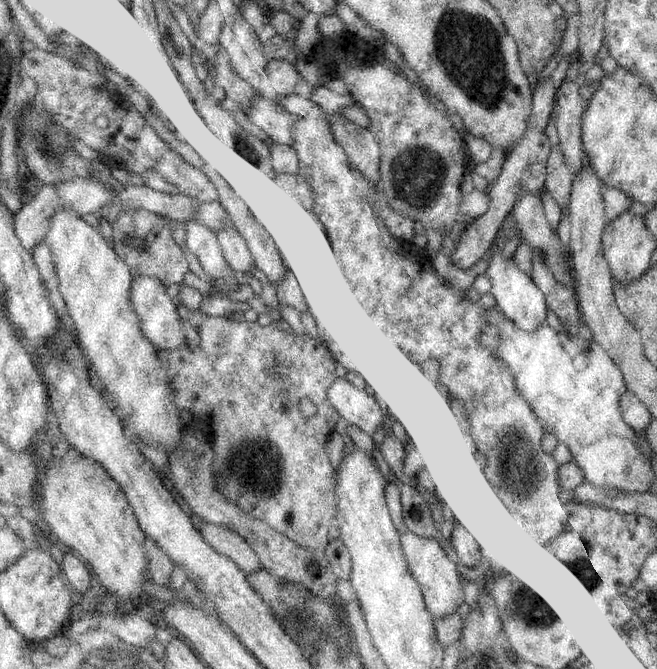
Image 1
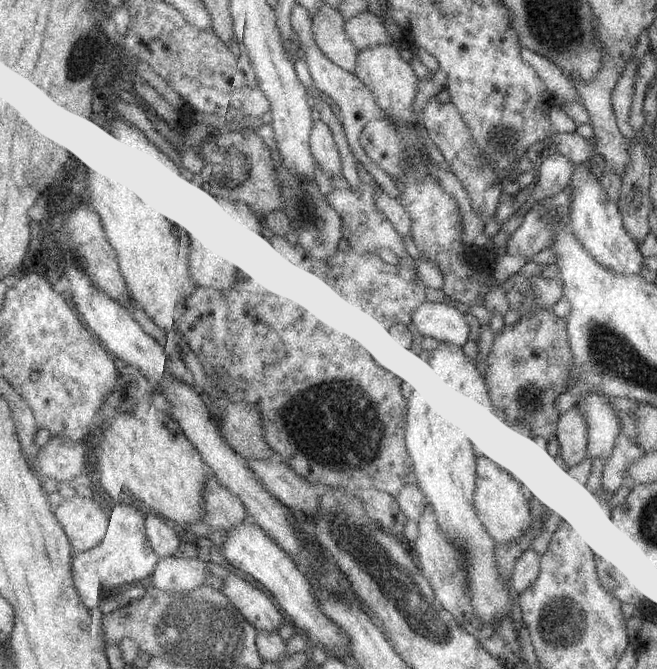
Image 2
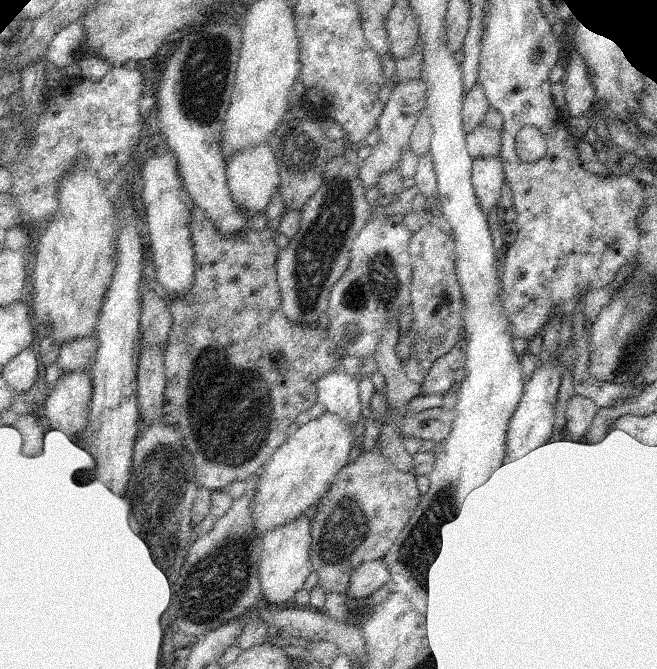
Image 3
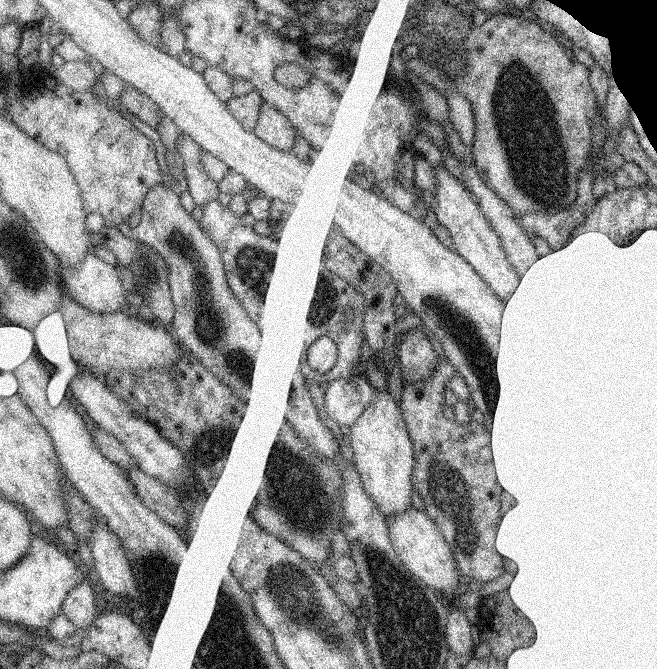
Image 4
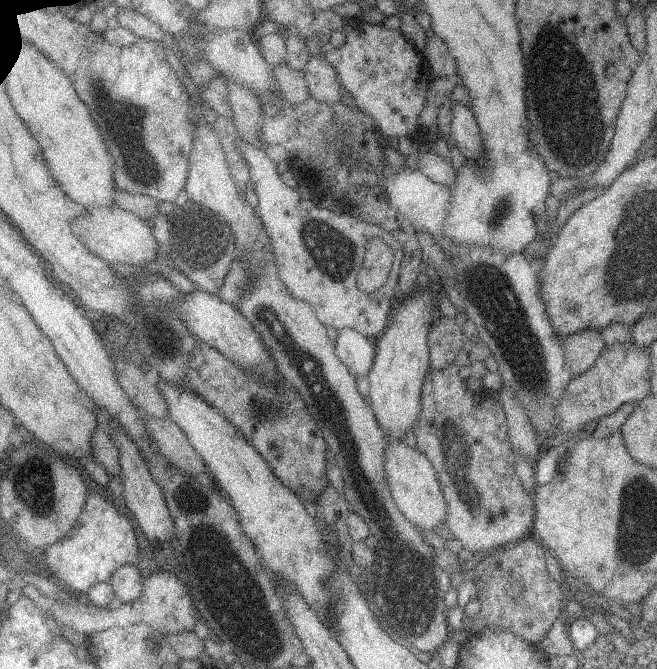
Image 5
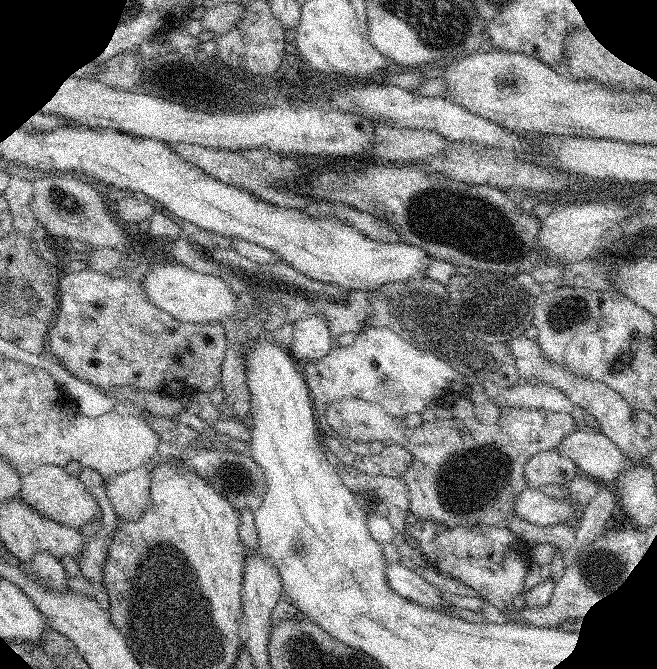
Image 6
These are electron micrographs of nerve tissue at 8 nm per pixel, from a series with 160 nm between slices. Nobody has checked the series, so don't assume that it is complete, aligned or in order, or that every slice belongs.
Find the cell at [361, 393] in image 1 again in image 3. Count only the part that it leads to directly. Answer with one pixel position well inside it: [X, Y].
[337, 391]

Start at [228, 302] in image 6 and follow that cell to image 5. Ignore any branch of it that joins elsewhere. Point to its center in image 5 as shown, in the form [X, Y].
[412, 481]

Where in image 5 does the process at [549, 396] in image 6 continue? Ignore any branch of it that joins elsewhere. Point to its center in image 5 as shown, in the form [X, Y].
[317, 254]

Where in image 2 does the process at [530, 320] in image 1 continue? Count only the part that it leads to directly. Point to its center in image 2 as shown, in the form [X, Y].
[596, 223]

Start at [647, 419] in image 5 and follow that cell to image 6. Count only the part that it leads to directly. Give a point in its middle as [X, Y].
[50, 490]

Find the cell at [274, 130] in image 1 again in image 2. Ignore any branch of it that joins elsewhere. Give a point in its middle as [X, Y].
[329, 34]

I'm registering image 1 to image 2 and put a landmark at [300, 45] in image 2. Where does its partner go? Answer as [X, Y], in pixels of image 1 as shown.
[216, 106]

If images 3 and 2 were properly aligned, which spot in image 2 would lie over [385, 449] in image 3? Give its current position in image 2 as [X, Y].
[496, 311]

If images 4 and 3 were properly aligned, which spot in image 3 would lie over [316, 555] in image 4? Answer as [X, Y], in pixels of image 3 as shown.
[207, 466]

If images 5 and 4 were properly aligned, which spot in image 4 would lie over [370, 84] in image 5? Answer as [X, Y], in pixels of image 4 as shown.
[313, 110]

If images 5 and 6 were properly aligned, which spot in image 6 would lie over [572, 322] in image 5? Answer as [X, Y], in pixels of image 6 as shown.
[170, 519]

